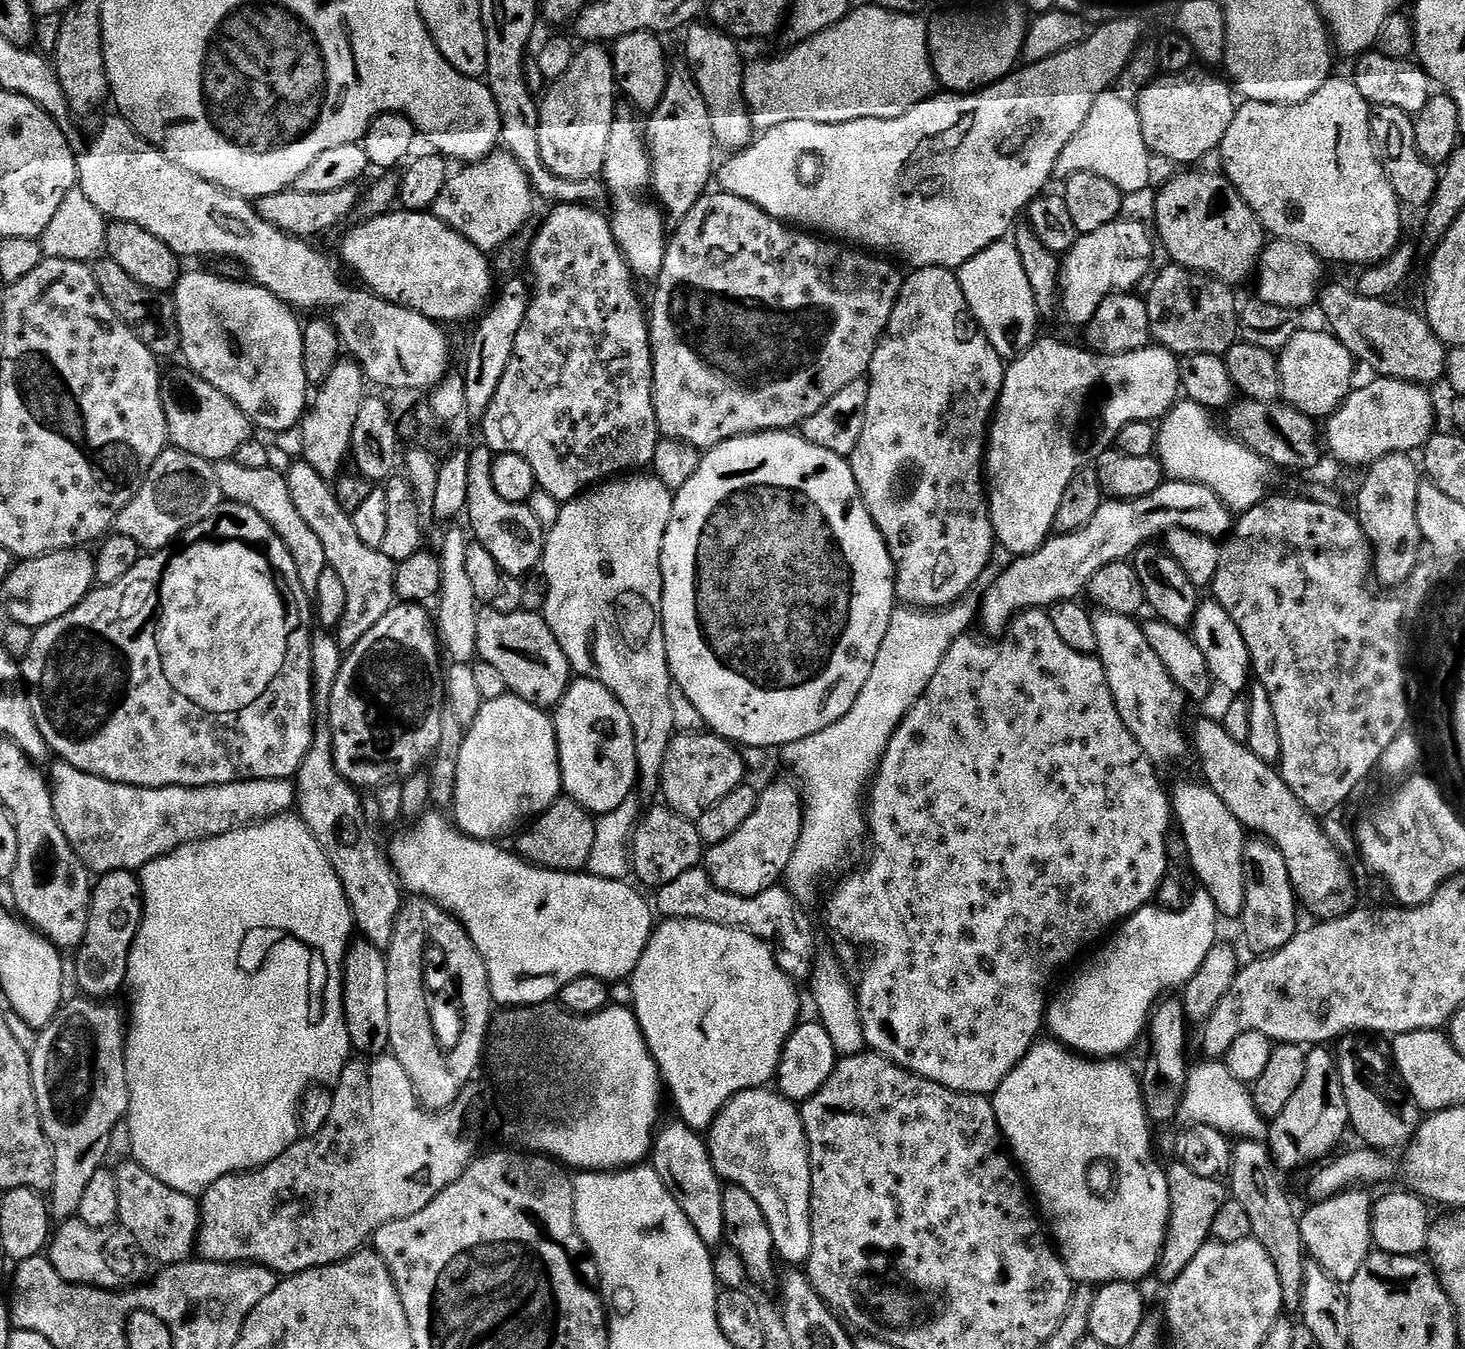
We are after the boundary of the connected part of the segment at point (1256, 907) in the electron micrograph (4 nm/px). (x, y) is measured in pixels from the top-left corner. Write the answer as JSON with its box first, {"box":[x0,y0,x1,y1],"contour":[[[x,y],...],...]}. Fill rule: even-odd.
{"box":[1240,837,1299,956],"contour":[[[1253,837],[1244,846],[1244,906],[1240,922],[1252,954],[1269,956],[1286,946],[1299,931],[1298,901],[1289,878],[1286,862],[1278,849],[1263,837]]]}

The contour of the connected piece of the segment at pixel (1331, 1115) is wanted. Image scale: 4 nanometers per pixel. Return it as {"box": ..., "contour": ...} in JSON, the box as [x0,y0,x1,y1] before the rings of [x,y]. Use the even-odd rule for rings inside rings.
{"box":[1266,1047,1349,1174],"contour":[[[1313,1047],[1306,1058],[1306,1078],[1302,1078],[1302,1086],[1298,1086],[1294,1098],[1286,1102],[1282,1114],[1278,1114],[1267,1129],[1266,1143],[1272,1161],[1284,1174],[1296,1172],[1307,1164],[1319,1165],[1337,1151],[1335,1148],[1349,1128],[1346,1094],[1342,1094],[1336,1057],[1327,1047]]]}

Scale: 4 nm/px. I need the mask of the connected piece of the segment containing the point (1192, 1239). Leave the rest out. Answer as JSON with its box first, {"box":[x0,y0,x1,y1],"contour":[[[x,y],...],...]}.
{"box":[1158,1162,1230,1286],"contour":[[[1179,1162],[1167,1165],[1168,1189],[1170,1190],[1170,1218],[1168,1219],[1168,1233],[1164,1239],[1164,1255],[1158,1265],[1158,1277],[1164,1286],[1171,1285],[1172,1281],[1194,1262],[1198,1250],[1212,1240],[1212,1227],[1218,1210],[1230,1198],[1229,1189],[1223,1179],[1201,1178],[1190,1170],[1190,1166]]]}

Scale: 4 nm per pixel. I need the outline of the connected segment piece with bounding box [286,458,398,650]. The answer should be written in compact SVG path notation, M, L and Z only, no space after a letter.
M300 458L297 459L297 464L292 469L287 469L286 475L290 486L290 498L294 498L294 506L298 506L298 514L302 514L302 519L306 522L306 526L310 526L310 530L314 530L314 534L318 534L318 539L321 540L322 547L326 550L329 568L332 568L338 574L338 578L342 578L342 586L346 589L346 614L342 614L340 623L334 629L335 638L341 649L355 649L359 645L356 643L367 632L368 635L375 633L376 629L385 623L384 619L387 618L388 611L392 608L392 603L397 603L397 561L392 560L379 548L366 546L366 542L362 542L362 538L358 538L358 530L354 530L351 515L338 506L338 498L333 485L324 480L322 474L318 474L318 470L314 470L314 466L310 466Z

